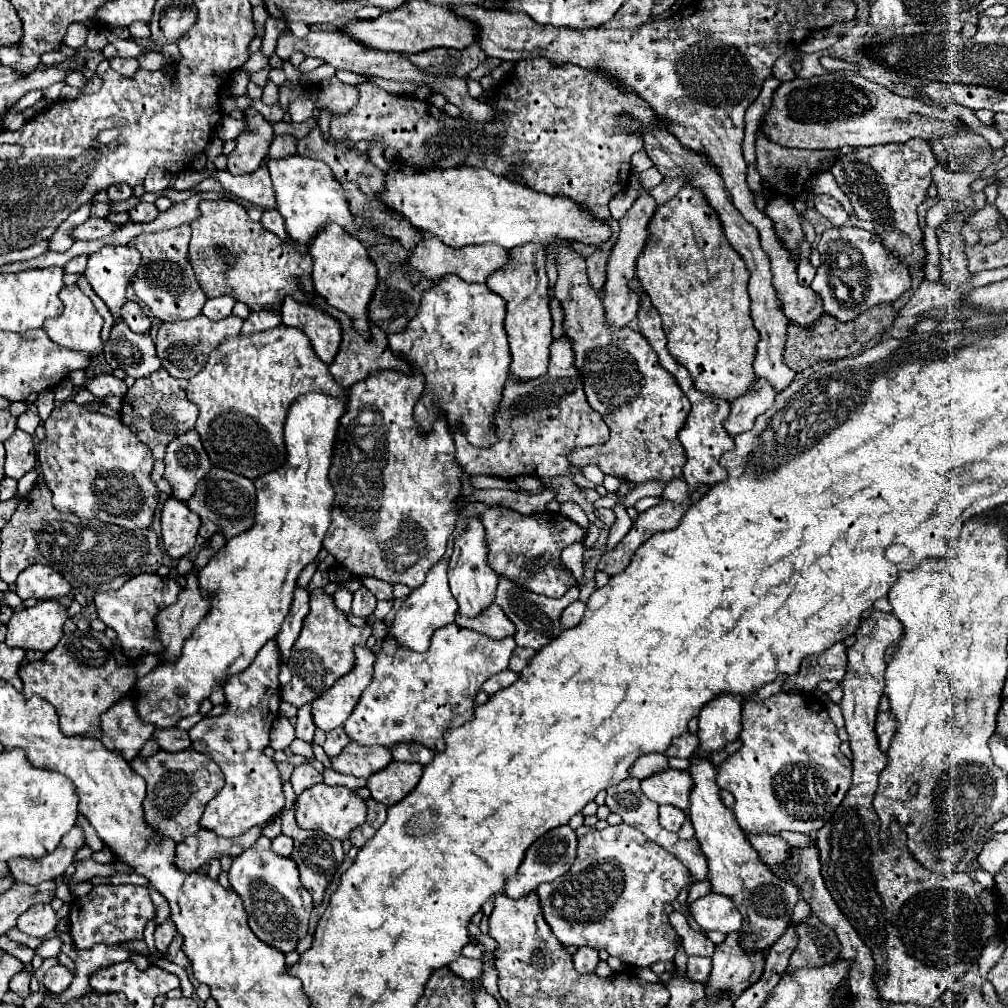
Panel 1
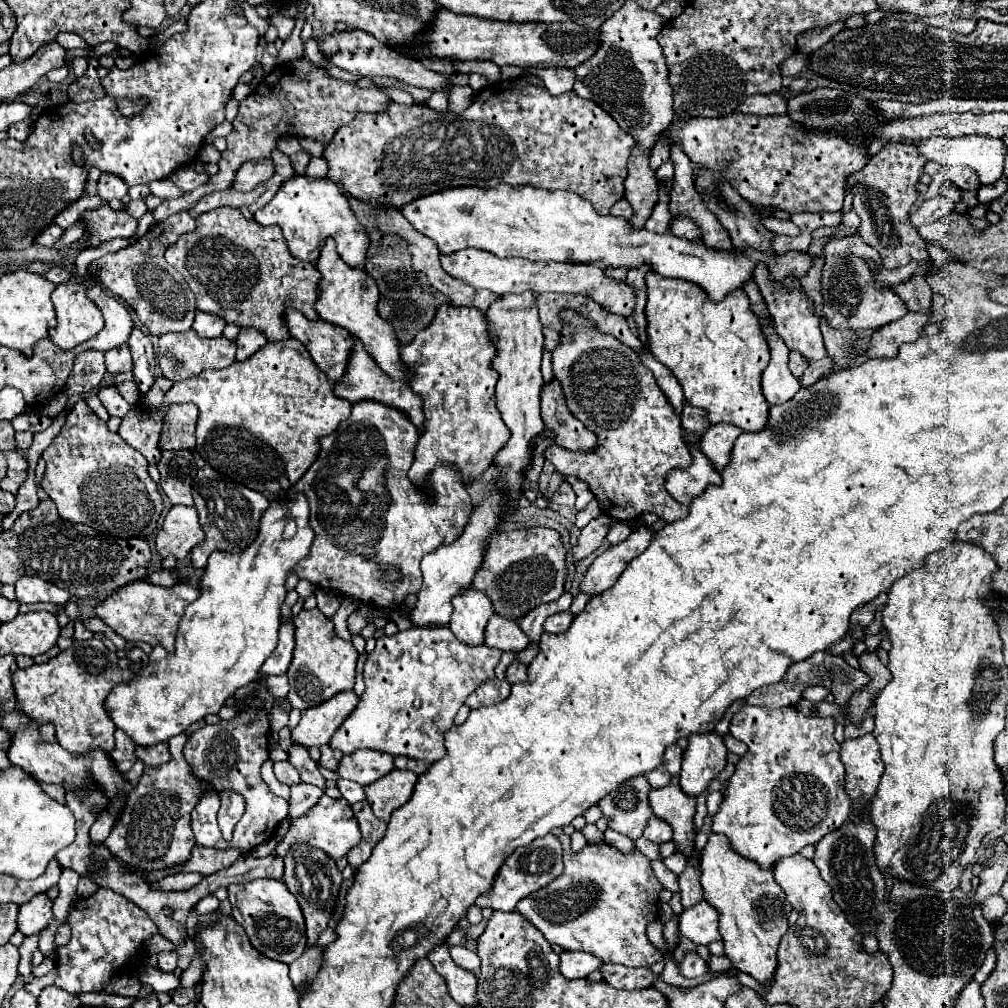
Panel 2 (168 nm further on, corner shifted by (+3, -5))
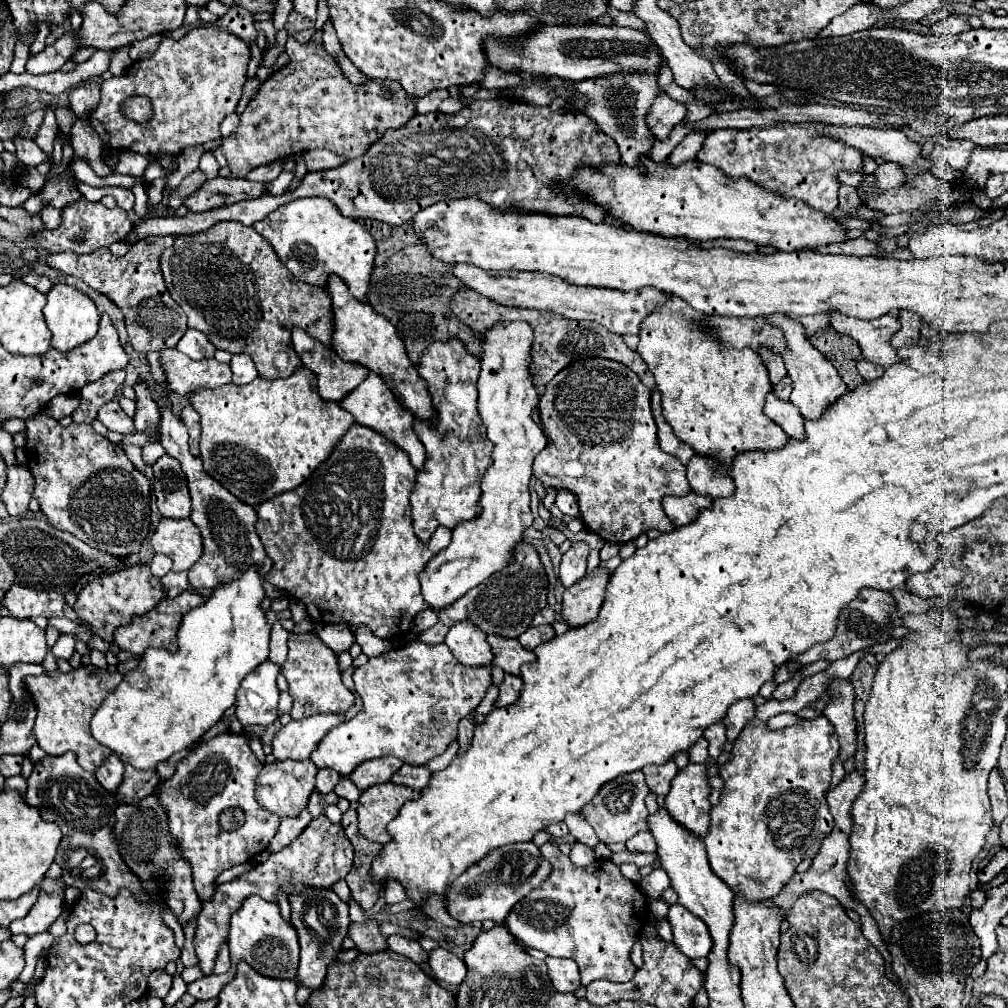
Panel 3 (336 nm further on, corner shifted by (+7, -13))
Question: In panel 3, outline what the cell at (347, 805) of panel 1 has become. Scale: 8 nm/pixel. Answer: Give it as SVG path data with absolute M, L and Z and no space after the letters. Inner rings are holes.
M321 814L319 818L313 818L309 826L305 828L305 832L301 832L301 836L293 840L293 844L289 844L277 854L271 854L263 864L253 866L249 872L233 878L231 882L217 886L213 900L203 902L203 910L199 912L197 932L193 940L195 954L199 960L197 966L203 970L205 976L213 972L219 946L229 936L229 916L241 906L241 900L245 900L247 896L257 894L265 900L275 902L279 888L283 888L287 894L297 892L303 884L315 886L315 888L331 888L339 878L347 876L351 864L353 864L353 844L349 842L343 826L329 822L325 814Z

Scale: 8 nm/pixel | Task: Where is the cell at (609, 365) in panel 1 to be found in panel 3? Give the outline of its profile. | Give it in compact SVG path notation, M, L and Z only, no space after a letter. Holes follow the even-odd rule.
M605 358L575 360L545 386L545 392L539 400L539 410L549 446L537 454L533 462L533 474L547 488L565 488L577 494L579 510L587 530L599 534L611 544L623 544L651 528L657 528L659 532L671 532L675 528L661 508L661 498L665 494L683 496L691 490L691 486L685 476L685 466L679 462L679 458L665 454L659 448L657 424L651 412L651 392L647 386L643 386L633 370L621 362Z

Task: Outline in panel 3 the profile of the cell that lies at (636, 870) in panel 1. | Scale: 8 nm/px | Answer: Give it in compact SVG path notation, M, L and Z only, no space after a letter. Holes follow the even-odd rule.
M543 844L541 852L553 864L553 872L541 888L535 888L509 912L509 932L523 946L543 950L549 956L575 960L583 986L597 978L629 982L637 972L631 962L631 950L643 926L649 922L647 896L639 884L625 878L619 866L605 858L597 858L581 868L569 856L561 854L555 844Z

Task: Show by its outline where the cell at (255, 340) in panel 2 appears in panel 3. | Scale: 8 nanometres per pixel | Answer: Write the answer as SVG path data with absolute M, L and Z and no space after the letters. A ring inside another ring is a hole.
M233 354L231 370L235 384L249 384L251 380L257 378L257 368L249 354Z

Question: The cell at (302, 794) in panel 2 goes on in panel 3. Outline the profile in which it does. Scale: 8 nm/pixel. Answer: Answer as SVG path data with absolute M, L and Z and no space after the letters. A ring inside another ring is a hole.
M303 810L301 814L297 816L287 816L287 818L281 818L281 826L275 834L275 838L271 840L269 844L269 852L279 852L281 848L285 848L287 844L291 844L303 830L305 826L311 822L311 814L307 810Z

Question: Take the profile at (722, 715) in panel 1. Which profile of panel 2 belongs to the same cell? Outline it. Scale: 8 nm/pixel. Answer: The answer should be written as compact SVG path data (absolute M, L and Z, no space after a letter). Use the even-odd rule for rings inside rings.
M713 732L693 734L687 738L689 746L683 752L683 768L679 786L689 796L703 794L727 764L727 748L723 736Z

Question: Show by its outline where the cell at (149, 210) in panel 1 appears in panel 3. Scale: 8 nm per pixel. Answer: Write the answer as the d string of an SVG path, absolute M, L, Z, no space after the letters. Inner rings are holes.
M85 198L73 202L71 206L63 208L63 224L57 230L45 230L41 236L35 236L39 244L47 252L75 252L75 254L89 254L95 252L97 248L111 246L117 240L123 240L129 232L133 230L125 210L115 208L109 210L99 202L89 202Z

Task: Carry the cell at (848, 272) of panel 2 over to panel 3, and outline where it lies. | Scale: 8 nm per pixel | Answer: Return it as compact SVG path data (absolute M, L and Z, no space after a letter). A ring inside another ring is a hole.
M829 312L827 316L829 326L835 332L847 334L853 340L857 340L857 344L863 350L863 358L873 360L875 364L881 364L885 368L899 360L895 348L889 344L893 334L901 328L899 318L895 314L885 314L877 320L859 320L843 312Z

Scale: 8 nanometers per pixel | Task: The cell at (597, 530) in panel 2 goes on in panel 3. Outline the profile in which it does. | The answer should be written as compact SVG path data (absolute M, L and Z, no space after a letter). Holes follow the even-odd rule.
M575 542L561 560L561 568L559 568L559 578L563 582L565 588L573 586L575 582L579 582L585 574L587 574L587 558L589 558L589 544L585 542Z

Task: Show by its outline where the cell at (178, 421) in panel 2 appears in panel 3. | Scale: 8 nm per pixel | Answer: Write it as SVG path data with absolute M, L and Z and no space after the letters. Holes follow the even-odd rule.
M185 406L183 412L181 412L181 422L189 430L189 448L191 448L191 454L199 456L199 434L201 434L201 428L199 428L199 416L197 416L197 412L191 406Z

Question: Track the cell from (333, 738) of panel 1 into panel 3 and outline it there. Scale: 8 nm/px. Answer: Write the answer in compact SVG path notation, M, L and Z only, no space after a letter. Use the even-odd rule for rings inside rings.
M321 768L315 776L315 788L325 794L325 792L331 792L339 780L341 780L341 774L333 772L331 768Z

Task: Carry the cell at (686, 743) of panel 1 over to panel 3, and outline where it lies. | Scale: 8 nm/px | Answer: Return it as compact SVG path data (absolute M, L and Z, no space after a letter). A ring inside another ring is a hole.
M667 760L665 764L661 766L649 766L649 768L643 768L643 774L645 774L645 780L647 780L647 786L651 792L655 792L657 796L665 796L671 788L671 780L675 778L677 774L677 764L673 760Z

